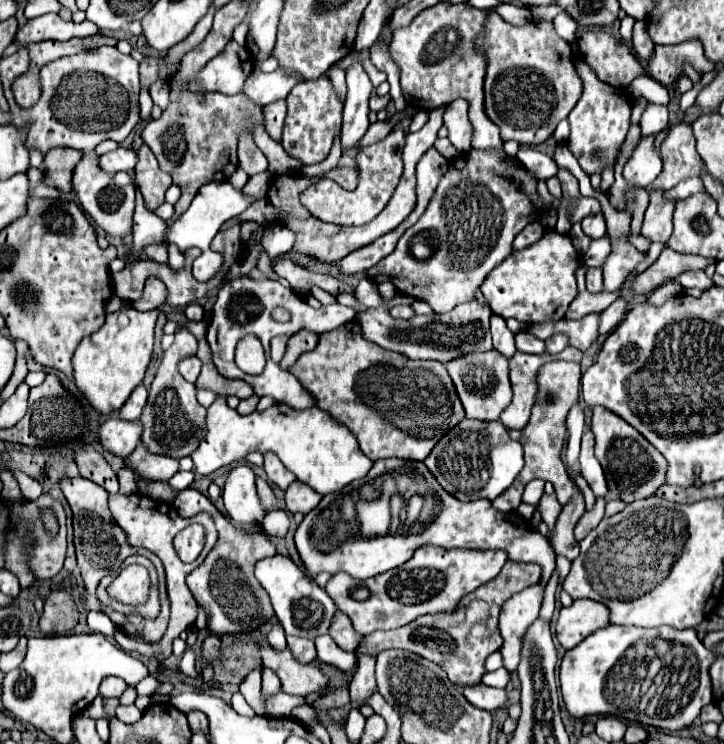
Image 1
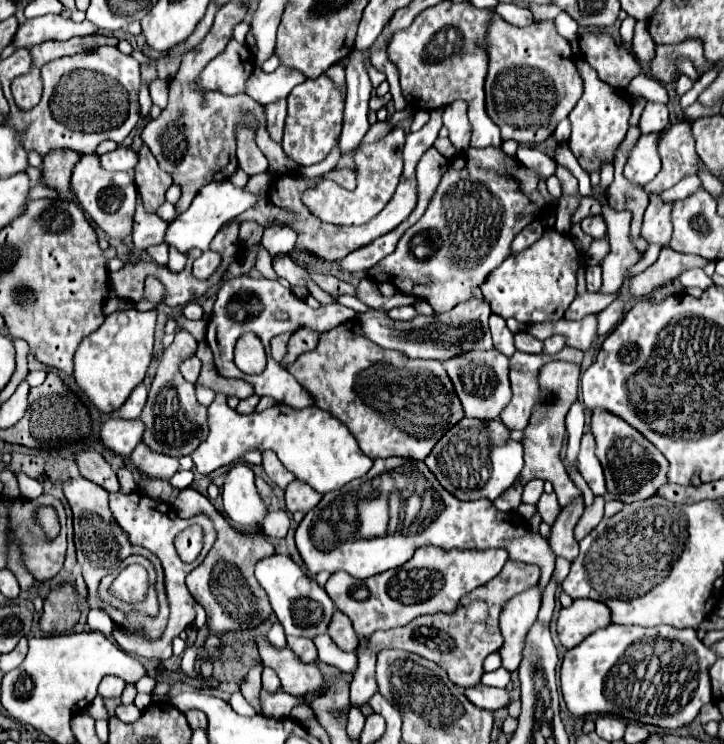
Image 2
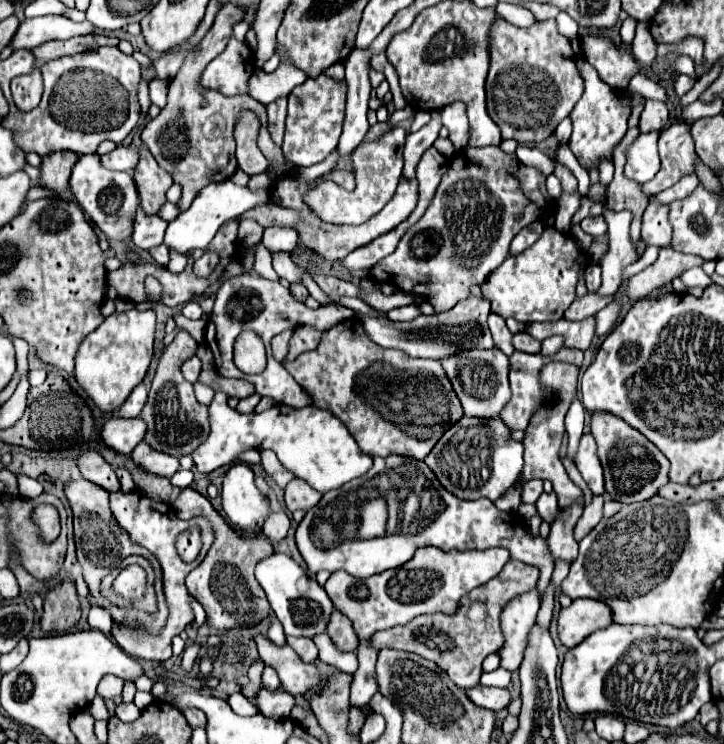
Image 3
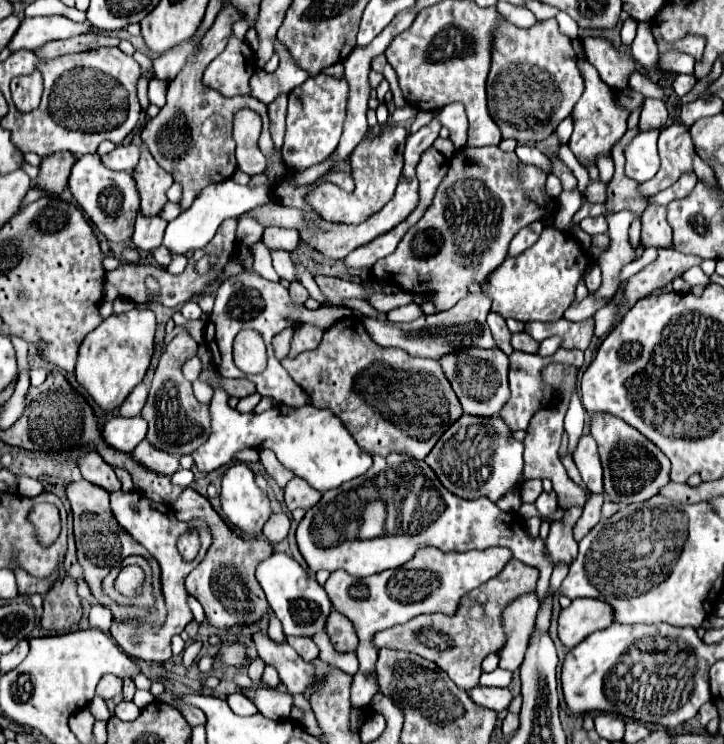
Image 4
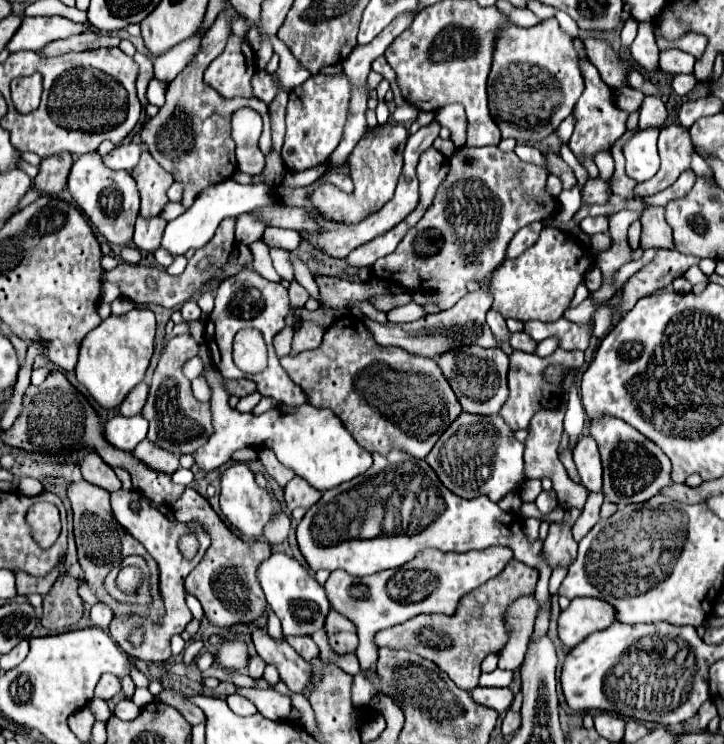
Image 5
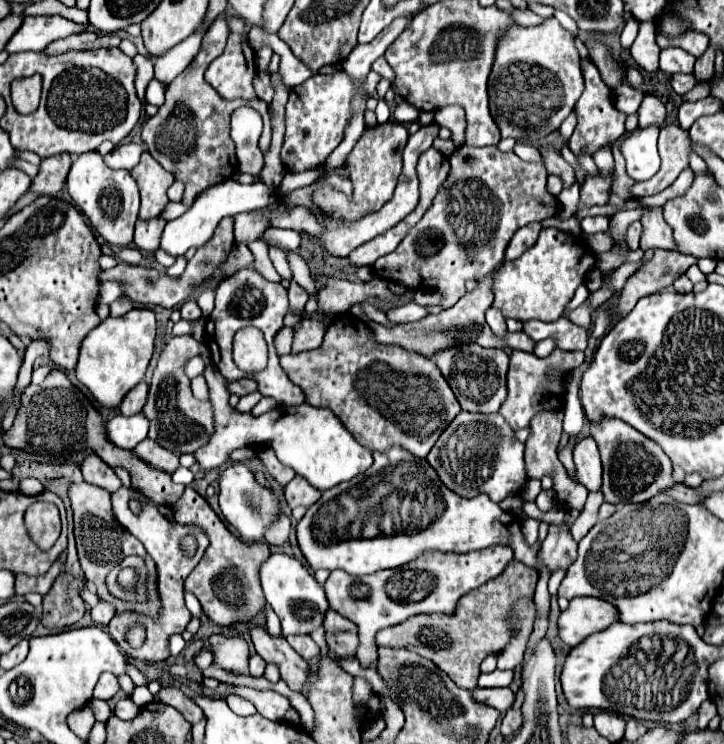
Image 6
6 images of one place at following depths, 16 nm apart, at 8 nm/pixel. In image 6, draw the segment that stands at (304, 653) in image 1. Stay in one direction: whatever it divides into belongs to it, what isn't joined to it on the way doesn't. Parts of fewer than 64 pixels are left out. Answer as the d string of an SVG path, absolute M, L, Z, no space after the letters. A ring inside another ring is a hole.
M288 636L286 640L304 660L310 660L320 654L320 648L316 646L316 642L310 636Z

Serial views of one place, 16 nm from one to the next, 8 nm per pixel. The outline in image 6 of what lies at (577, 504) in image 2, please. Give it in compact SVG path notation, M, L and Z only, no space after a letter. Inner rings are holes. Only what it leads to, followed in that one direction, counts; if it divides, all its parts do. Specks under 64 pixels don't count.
M568 510L564 524L562 526L550 526L546 540L542 542L542 550L538 558L544 562L544 566L550 568L550 572L558 568L568 568L576 560L576 548L578 544L574 542L570 534L572 522L578 518L580 510Z

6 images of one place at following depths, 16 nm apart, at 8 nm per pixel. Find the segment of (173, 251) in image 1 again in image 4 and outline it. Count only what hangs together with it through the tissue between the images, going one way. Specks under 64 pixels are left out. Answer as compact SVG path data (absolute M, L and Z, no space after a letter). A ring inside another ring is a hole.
M171 253L172 263L167 267L168 272L174 275L182 273L187 265L188 259L185 255Z

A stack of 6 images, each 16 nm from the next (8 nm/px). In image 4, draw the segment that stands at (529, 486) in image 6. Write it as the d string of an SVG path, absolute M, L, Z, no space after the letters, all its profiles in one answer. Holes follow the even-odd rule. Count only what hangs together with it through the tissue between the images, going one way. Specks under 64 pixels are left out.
M528 480L522 484L522 502L536 502L542 494L542 480Z

